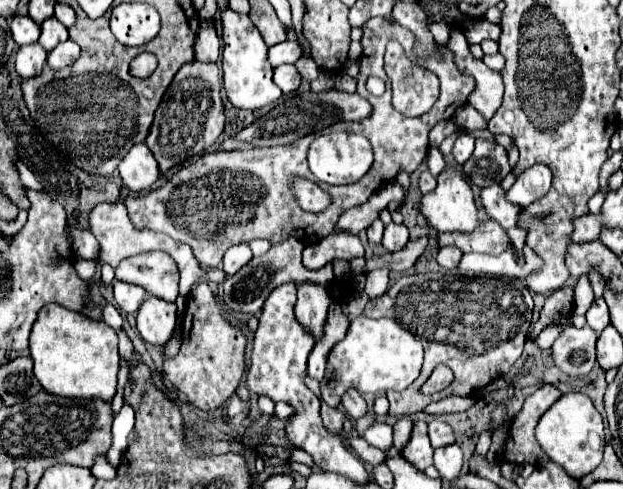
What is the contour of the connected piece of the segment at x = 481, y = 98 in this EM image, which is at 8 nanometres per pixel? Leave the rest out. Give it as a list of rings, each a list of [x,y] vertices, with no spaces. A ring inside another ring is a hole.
[[[459,28],[453,30],[449,50],[455,52],[455,64],[457,64],[459,72],[465,72],[477,80],[477,88],[469,96],[469,104],[479,114],[483,114],[485,120],[489,120],[497,112],[497,108],[501,106],[501,98],[503,98],[501,74],[487,68],[483,64],[483,60],[473,58],[473,54],[469,52],[467,38],[463,36],[463,32]]]

